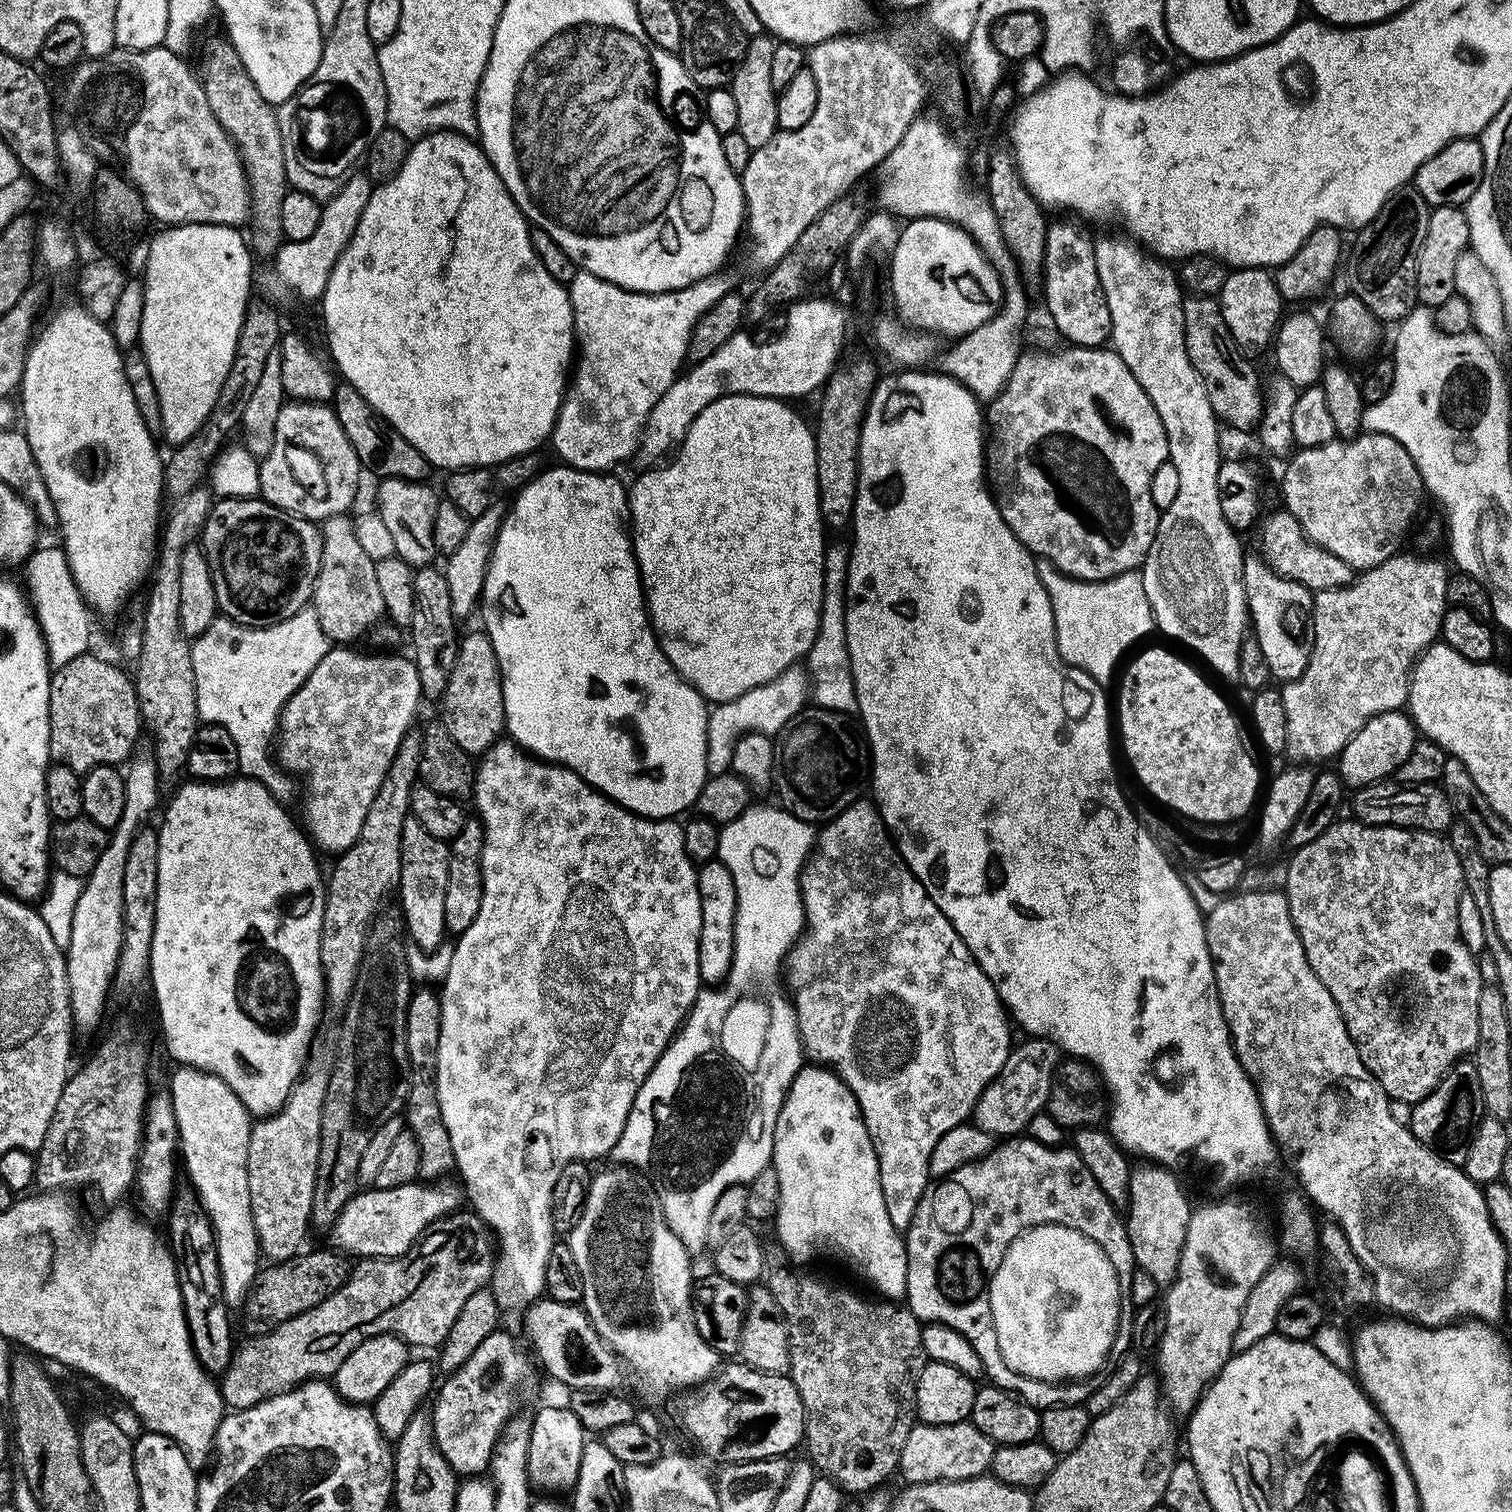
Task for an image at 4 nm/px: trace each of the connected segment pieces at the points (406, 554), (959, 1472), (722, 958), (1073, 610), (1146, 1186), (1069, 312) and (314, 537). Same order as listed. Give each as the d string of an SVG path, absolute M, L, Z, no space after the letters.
M384 478L376 488L375 507L382 522L386 522L388 533L394 541L396 556L400 557L413 570L433 563L438 553L434 546L434 514L441 497L431 488L431 483L402 478Z
M971 1422L962 1424L915 1423L906 1438L906 1446L902 1446L899 1475L905 1476L908 1484L937 1484L943 1480L972 1480L975 1476L983 1476L992 1467L992 1456L997 1445L993 1444L982 1430L978 1430Z
M719 858L699 865L698 898L702 902L702 930L698 938L698 970L705 985L716 986L728 977L734 958L736 929L736 887L730 870Z
M1043 559L1036 560L1036 569L1046 594L1050 594L1060 657L1090 674L1101 686L1108 686L1116 663L1125 659L1124 651L1154 628L1143 575L1134 571L1123 572L1111 580L1073 580Z
M1144 1162L1133 1167L1128 1187L1128 1203L1124 1225L1134 1249L1137 1269L1150 1278L1157 1286L1167 1286L1174 1282L1178 1274L1178 1262L1182 1256L1182 1246L1186 1242L1186 1230L1190 1226L1193 1205L1188 1204L1188 1196L1180 1185L1181 1177L1163 1168L1161 1164Z
M1053 219L1048 225L1046 246L1044 247L1044 304L1048 307L1051 327L1061 337L1064 336L1069 345L1077 348L1098 348L1109 343L1112 335L1110 326L1110 306L1106 306L1106 294L1102 294L1102 282L1098 282L1098 262L1094 262L1095 243L1076 224L1068 220Z
M263 498L217 499L202 533L202 547L210 566L210 578L214 582L217 609L248 628L265 628L286 618L294 618L294 614L311 605L318 570L322 566L323 541L320 528L313 521L276 508Z

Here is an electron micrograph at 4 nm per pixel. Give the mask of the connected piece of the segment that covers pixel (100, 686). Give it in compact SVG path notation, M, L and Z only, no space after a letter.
M92 655L79 656L55 669L50 682L49 757L81 774L103 764L123 765L133 755L132 747L142 733L133 677Z

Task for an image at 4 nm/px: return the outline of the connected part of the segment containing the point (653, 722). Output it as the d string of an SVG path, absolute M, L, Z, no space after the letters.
M559 466L545 467L527 485L515 493L512 508L505 511L492 557L488 563L488 573L484 579L484 589L480 595L478 617L482 631L488 635L494 646L494 654L500 667L500 681L504 695L504 726L507 735L519 748L550 764L560 764L578 774L589 786L596 788L603 796L608 796L616 804L628 808L637 816L647 816L653 820L679 817L679 812L691 809L696 803L704 781L708 779L706 766L706 726L709 705L700 691L682 679L674 666L666 658L656 640L656 633L648 618L644 602L644 586L640 583L640 568L636 565L636 554L632 551L630 528L626 517L630 512L630 496L612 474L603 472L583 472L580 468Z

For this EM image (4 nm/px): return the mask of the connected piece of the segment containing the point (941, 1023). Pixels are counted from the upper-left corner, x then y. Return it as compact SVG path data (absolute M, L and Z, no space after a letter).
M871 799L857 800L819 829L814 851L809 855L800 874L800 893L804 903L804 931L791 952L784 957L782 965L786 984L788 980L789 986L792 987L790 999L796 1008L800 1042L807 1059L813 1065L832 1069L854 1094L878 1158L882 1198L886 1198L886 1214L890 1214L890 1222L894 1222L897 1232L904 1234L907 1233L914 1218L914 1210L918 1208L918 1202L930 1183L930 1154L934 1146L938 1146L938 1138L942 1138L942 1134L954 1130L954 1126L965 1123L971 1117L982 1090L986 1090L988 1083L999 1074L1006 1058L1012 1053L1014 1039L1012 1040L1012 1032L1008 1029L1010 1016L998 998L990 978L986 978L986 974L970 954L966 942L958 938L958 930L954 930L946 914L942 914L942 910L934 906L934 898L926 894L922 882L918 882L916 875L900 857L900 852L880 816L880 810Z

